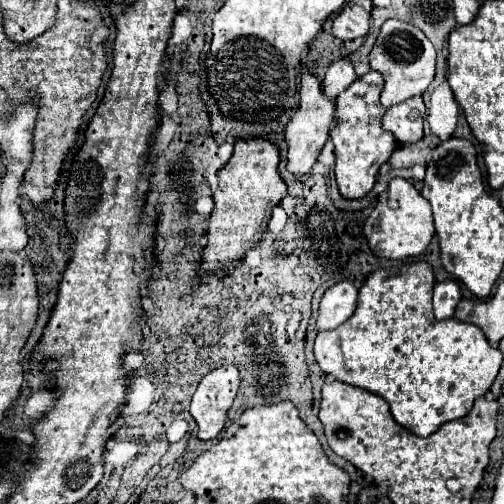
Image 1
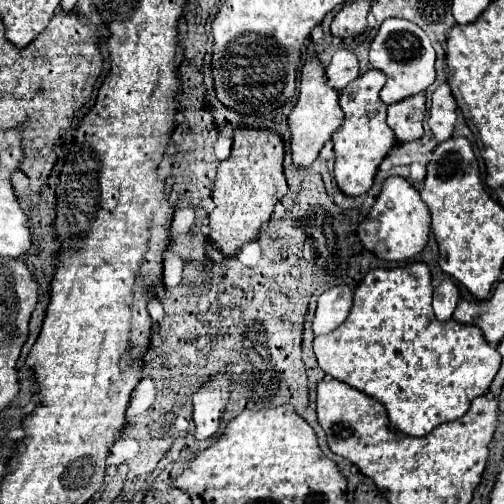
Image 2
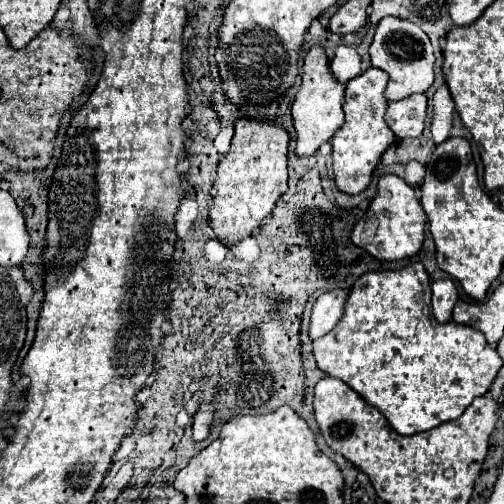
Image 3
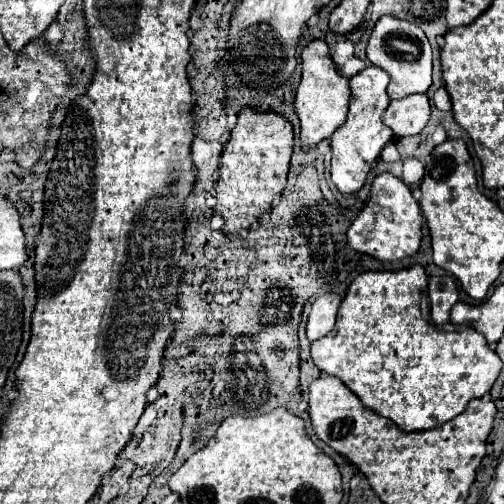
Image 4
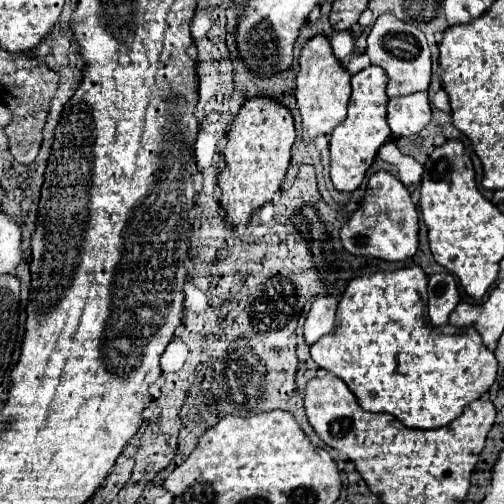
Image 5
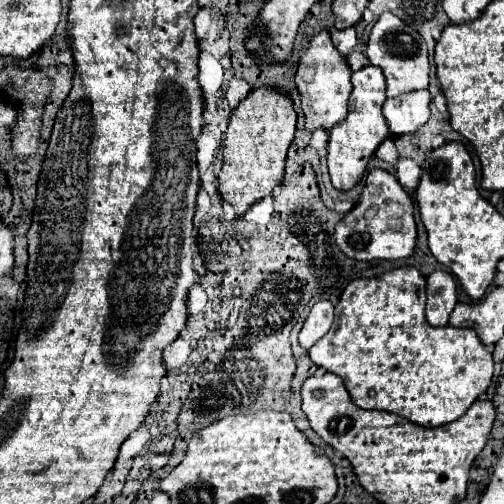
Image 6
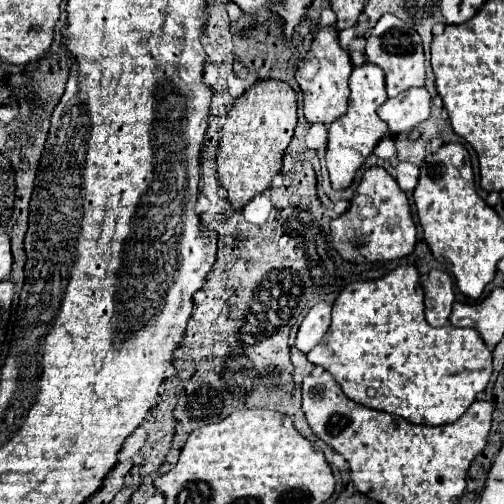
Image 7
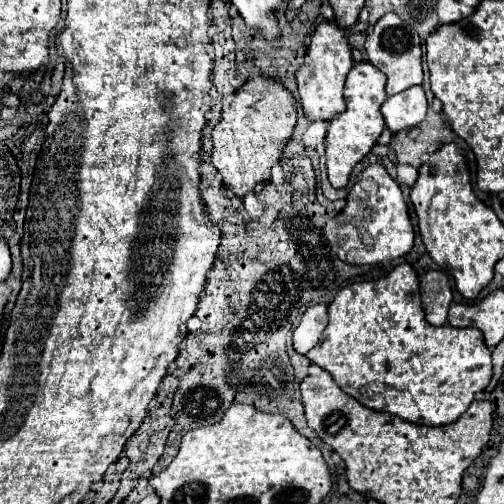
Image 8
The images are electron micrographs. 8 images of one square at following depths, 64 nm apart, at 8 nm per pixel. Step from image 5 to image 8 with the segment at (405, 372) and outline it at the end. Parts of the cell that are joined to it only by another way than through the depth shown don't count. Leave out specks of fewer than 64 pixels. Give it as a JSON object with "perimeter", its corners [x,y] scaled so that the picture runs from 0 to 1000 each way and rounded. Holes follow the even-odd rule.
{"perimeter":[[[813,524],[786,528],[754,556],[706,560],[679,571],[651,607],[651,647],[635,683],[627,683],[607,710],[651,734],[667,762],[726,810],[845,845],[905,837],[937,802],[940,782],[956,778],[976,750],[976,710],[952,655],[897,647],[865,651],[845,639],[833,607],[829,548]]]}

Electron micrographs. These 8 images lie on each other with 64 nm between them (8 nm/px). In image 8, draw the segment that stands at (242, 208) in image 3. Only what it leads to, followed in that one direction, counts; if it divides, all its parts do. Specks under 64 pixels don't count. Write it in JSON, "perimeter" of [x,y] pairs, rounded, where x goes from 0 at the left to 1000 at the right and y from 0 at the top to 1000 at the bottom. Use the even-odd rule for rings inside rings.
{"perimeter":[[[516,147],[464,179],[456,206],[440,218],[440,230],[421,258],[425,294],[417,310],[464,389],[480,393],[492,377],[504,377],[512,361],[528,361],[536,353],[536,333],[556,317],[583,246],[583,194],[552,159]]]}

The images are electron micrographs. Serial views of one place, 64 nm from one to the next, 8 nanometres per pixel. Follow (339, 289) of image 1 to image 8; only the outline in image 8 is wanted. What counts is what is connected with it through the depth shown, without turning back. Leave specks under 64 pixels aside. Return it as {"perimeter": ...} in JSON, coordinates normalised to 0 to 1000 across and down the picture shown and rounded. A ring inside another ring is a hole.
{"perimeter":[[[623,603],[623,607],[615,607],[599,623],[599,635],[595,635],[591,651],[583,655],[583,694],[591,702],[607,702],[611,694],[619,694],[631,683],[647,643],[651,643],[647,603]]]}

